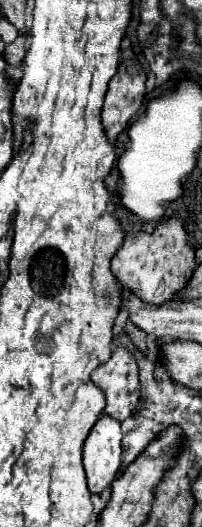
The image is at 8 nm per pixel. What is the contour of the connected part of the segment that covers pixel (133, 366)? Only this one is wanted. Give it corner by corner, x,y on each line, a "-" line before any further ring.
118,348
110,360
92,372
92,382
104,392
106,408
104,414
124,422
140,406
140,382
138,364
132,352

